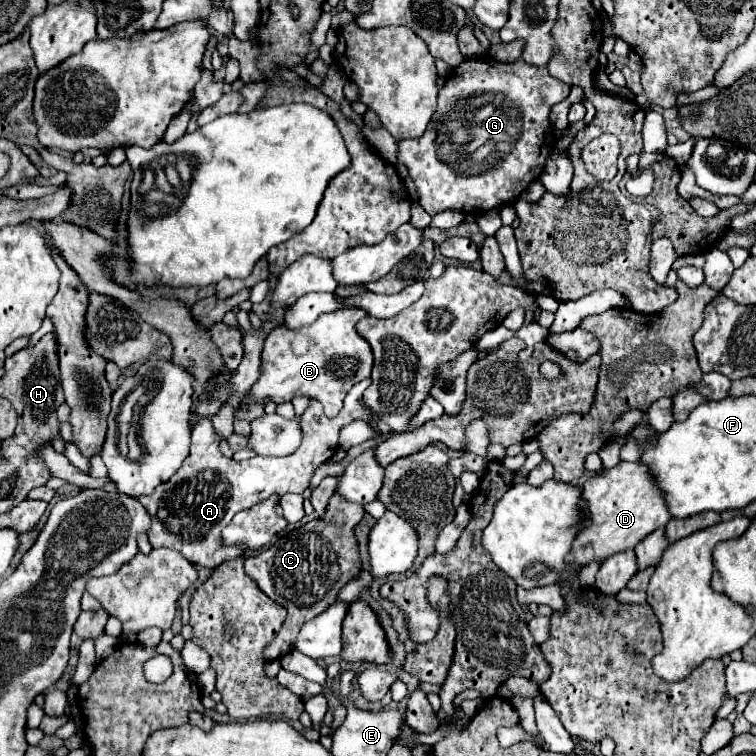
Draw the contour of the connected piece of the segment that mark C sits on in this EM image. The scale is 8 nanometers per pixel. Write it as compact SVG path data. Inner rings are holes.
M336 489L334 497L330 499L328 511L322 519L308 521L306 525L280 537L266 551L260 551L258 555L248 557L244 561L244 571L260 587L260 591L264 591L270 599L274 599L276 603L288 609L288 617L280 633L264 649L266 661L274 661L290 653L294 649L294 641L296 641L296 633L300 631L300 625L304 625L306 621L328 609L336 601L338 591L350 579L360 575L362 563L358 557L354 527L362 517L364 517L364 507L350 501L342 501Z

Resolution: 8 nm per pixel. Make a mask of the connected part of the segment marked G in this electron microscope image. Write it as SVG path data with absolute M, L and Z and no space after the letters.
M470 59L454 67L438 95L438 109L422 137L398 141L398 161L410 171L420 193L420 205L426 213L436 215L446 209L462 213L488 211L496 205L510 203L544 171L546 159L556 147L550 125L552 105L566 99L570 85L556 81L546 67L530 65L522 59L514 63Z

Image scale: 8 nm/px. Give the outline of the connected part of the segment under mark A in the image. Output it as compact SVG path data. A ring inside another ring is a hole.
M364 379L360 383L356 383L346 399L344 399L344 407L342 411L336 415L336 417L326 417L324 411L320 409L320 403L318 401L310 401L308 409L300 415L300 429L302 429L302 443L300 447L292 453L292 455L286 455L286 457L252 457L252 459L246 459L246 461L234 461L234 459L226 459L220 449L218 449L218 443L220 443L220 437L216 437L216 429L212 427L212 421L210 419L202 419L194 429L192 429L192 445L190 445L190 455L184 459L182 467L164 483L160 483L150 495L144 495L140 497L138 501L146 507L148 515L152 517L152 523L150 523L150 529L148 529L148 541L152 547L170 547L170 549L176 549L180 551L188 561L192 561L194 565L200 565L200 567L218 567L220 563L224 561L232 561L234 557L218 557L218 541L220 541L220 533L222 529L232 521L232 517L240 511L240 509L250 509L254 507L256 503L260 501L266 501L272 493L302 493L316 467L322 465L324 461L328 461L336 449L338 449L338 433L344 425L356 421L356 419L368 419L370 413L368 409L364 409L360 405L360 397L362 393L366 391L366 387L370 385L370 379Z

